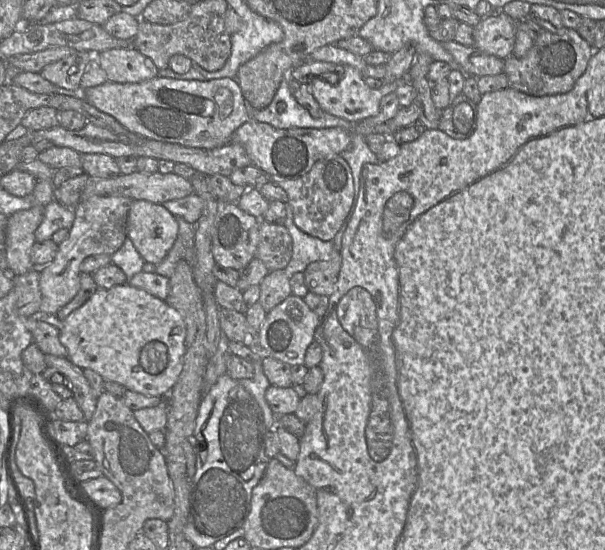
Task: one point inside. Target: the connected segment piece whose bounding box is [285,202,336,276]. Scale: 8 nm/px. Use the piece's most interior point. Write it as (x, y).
(307, 249)

